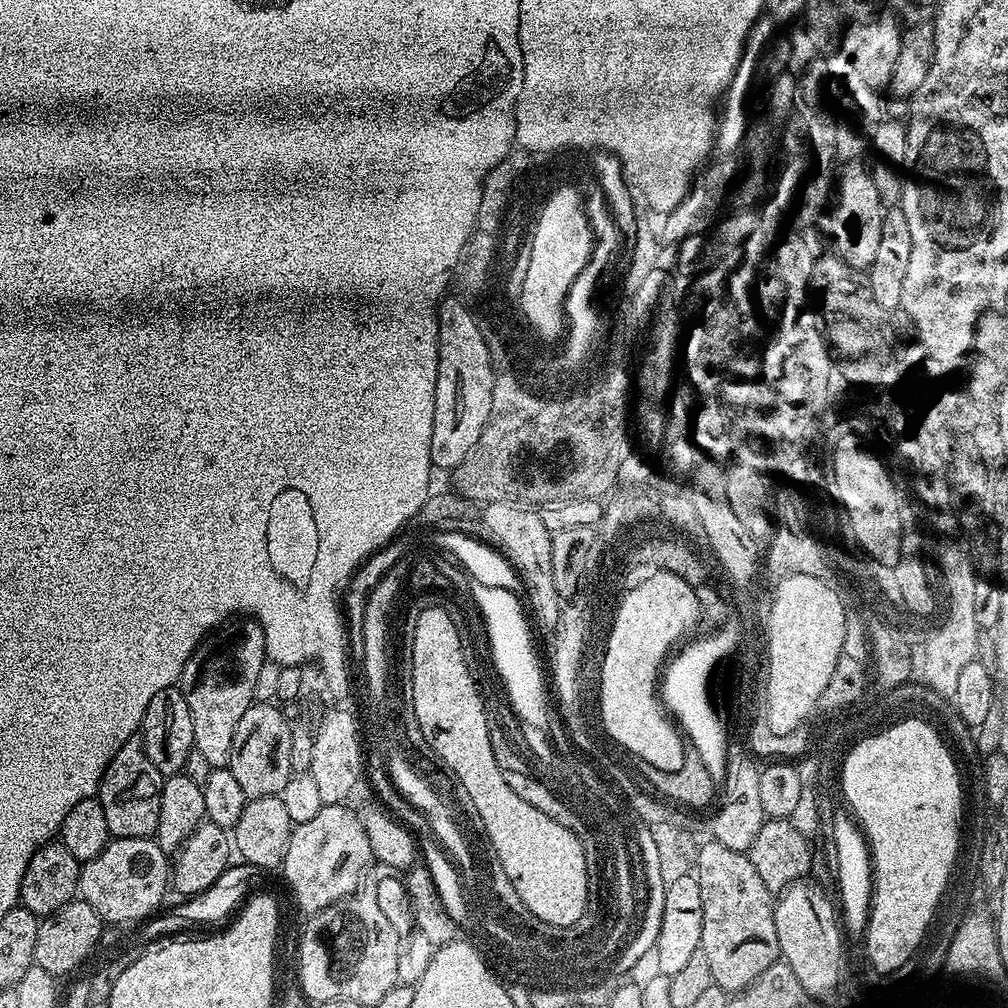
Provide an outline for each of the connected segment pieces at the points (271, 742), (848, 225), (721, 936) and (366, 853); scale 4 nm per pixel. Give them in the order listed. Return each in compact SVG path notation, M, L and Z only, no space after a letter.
M253 702L242 714L238 727L234 730L234 742L230 746L230 758L228 759L228 769L230 774L242 786L242 794L246 794L249 800L266 798L267 796L279 796L280 791L286 786L288 779L293 776L290 766L290 742L292 741L292 724L282 713L276 709L275 703Z
M848 166L840 176L840 189L835 189L836 220L840 225L836 228L835 251L846 262L846 266L857 270L867 270L872 267L874 258L882 243L882 222L886 205L878 194L875 175L870 171L863 172L860 168Z
M714 838L701 843L695 856L694 875L702 890L702 938L700 948L710 965L712 982L735 994L748 987L762 969L780 956L778 930L774 930L773 889L758 878L754 862Z
M326 804L310 822L292 829L292 837L284 855L282 873L292 887L292 896L301 913L315 914L326 906L346 898L361 887L360 880L369 871L374 857L363 819L344 804Z

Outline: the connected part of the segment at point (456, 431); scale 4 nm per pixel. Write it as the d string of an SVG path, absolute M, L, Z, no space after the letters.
M457 300L438 309L443 313L444 327L436 417L434 430L430 434L430 458L437 469L455 470L464 461L466 454L470 454L490 418L495 381L489 380L491 358L483 334L479 327L473 327L461 302Z

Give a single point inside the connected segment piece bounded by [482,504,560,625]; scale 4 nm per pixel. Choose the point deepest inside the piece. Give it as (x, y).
(516, 531)

